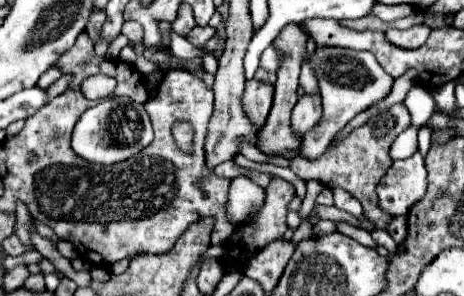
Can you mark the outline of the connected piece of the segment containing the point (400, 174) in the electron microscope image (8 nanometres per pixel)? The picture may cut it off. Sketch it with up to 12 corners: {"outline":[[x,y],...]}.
{"outline":[[423,156],[395,160],[377,186],[393,216],[425,196]]}

